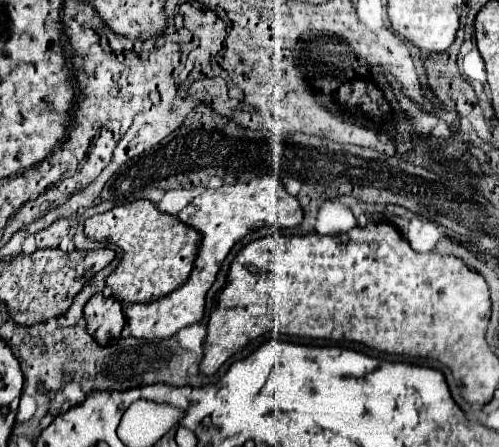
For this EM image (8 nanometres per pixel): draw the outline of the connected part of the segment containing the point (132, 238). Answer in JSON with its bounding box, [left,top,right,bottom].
[85,199,201,303]

